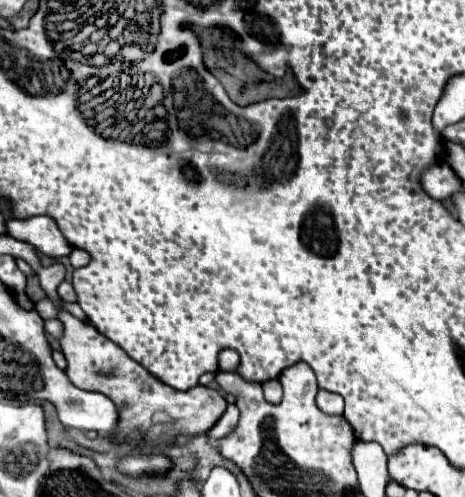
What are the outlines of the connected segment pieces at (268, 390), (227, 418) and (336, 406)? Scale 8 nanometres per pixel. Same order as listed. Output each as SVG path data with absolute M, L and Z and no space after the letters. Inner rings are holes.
M278 378L264 382L262 388L264 388L264 398L266 398L270 404L278 404L278 402L282 400L282 384L278 382Z
M228 404L222 418L206 432L206 436L218 440L218 438L224 438L226 434L232 434L234 428L238 426L238 418L240 418L240 410L236 410L236 404Z
M318 390L316 402L318 402L318 408L326 414L342 414L344 412L344 398L340 398L340 394L334 394L328 390Z

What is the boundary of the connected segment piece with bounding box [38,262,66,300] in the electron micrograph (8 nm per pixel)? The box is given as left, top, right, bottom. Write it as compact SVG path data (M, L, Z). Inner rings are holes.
M54 262L54 264L48 266L48 268L42 266L42 270L38 272L40 286L42 286L42 288L46 290L46 294L48 294L50 298L54 298L54 300L58 300L56 286L64 280L64 272L66 272L66 268L64 268L64 264L60 264L60 262Z

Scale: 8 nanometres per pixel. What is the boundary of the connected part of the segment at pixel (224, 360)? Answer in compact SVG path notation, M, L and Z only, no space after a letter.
M228 348L228 350L220 350L220 354L218 354L218 362L220 362L220 370L230 372L230 370L238 368L238 364L240 364L240 356L238 356L238 352L232 350L232 348Z

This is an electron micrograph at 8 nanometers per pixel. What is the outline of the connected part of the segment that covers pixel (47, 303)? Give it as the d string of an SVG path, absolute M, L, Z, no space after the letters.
M44 298L44 300L40 300L38 304L36 304L36 310L42 314L42 318L44 320L48 320L48 318L56 318L58 316L58 308L56 308L56 304L50 300L50 298Z

